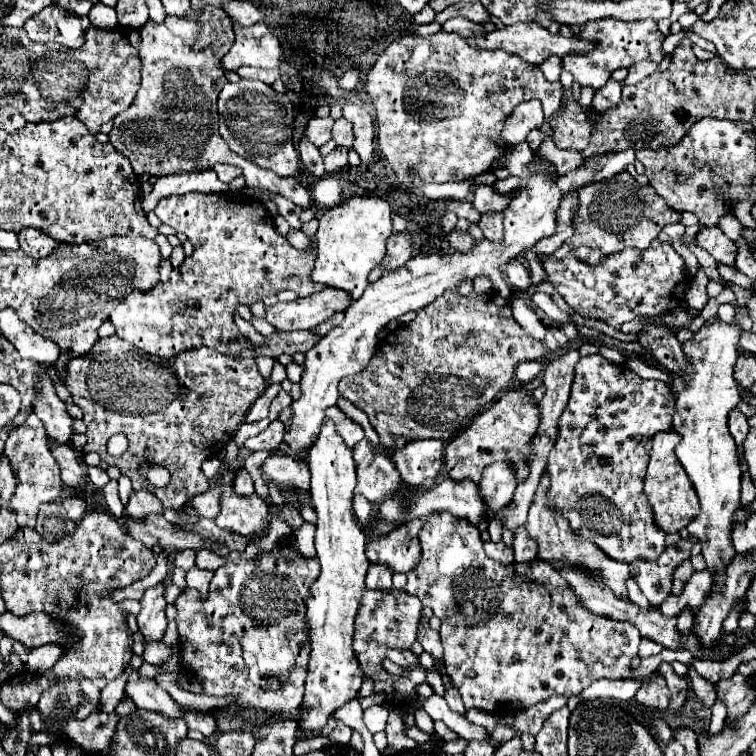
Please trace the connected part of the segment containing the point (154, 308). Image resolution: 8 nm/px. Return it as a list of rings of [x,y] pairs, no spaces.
[[[187,192],[163,198],[155,214],[163,224],[185,234],[195,250],[181,266],[173,268],[167,282],[159,282],[145,294],[131,292],[111,312],[117,336],[147,354],[173,358],[199,344],[229,354],[227,342],[241,338],[233,322],[233,312],[239,304],[249,306],[251,302],[263,300],[263,296],[287,288],[297,290],[299,296],[309,296],[325,288],[323,284],[311,282],[315,244],[311,244],[309,252],[293,248],[275,230],[267,208],[245,194]]]

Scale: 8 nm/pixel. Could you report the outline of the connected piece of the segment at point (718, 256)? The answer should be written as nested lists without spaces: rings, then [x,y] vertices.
[[[703,226],[699,230],[699,234],[695,236],[695,242],[703,250],[707,250],[717,262],[721,262],[721,264],[735,264],[737,244],[731,238],[727,238],[719,228]]]

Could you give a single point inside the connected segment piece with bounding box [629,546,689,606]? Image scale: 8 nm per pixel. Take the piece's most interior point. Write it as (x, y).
(653, 576)

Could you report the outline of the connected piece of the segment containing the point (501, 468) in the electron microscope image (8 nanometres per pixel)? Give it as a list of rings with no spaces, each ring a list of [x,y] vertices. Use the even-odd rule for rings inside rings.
[[[495,462],[485,468],[479,486],[481,498],[485,498],[485,514],[489,514],[491,518],[497,510],[505,508],[511,502],[513,490],[517,488],[515,472],[507,462]]]

